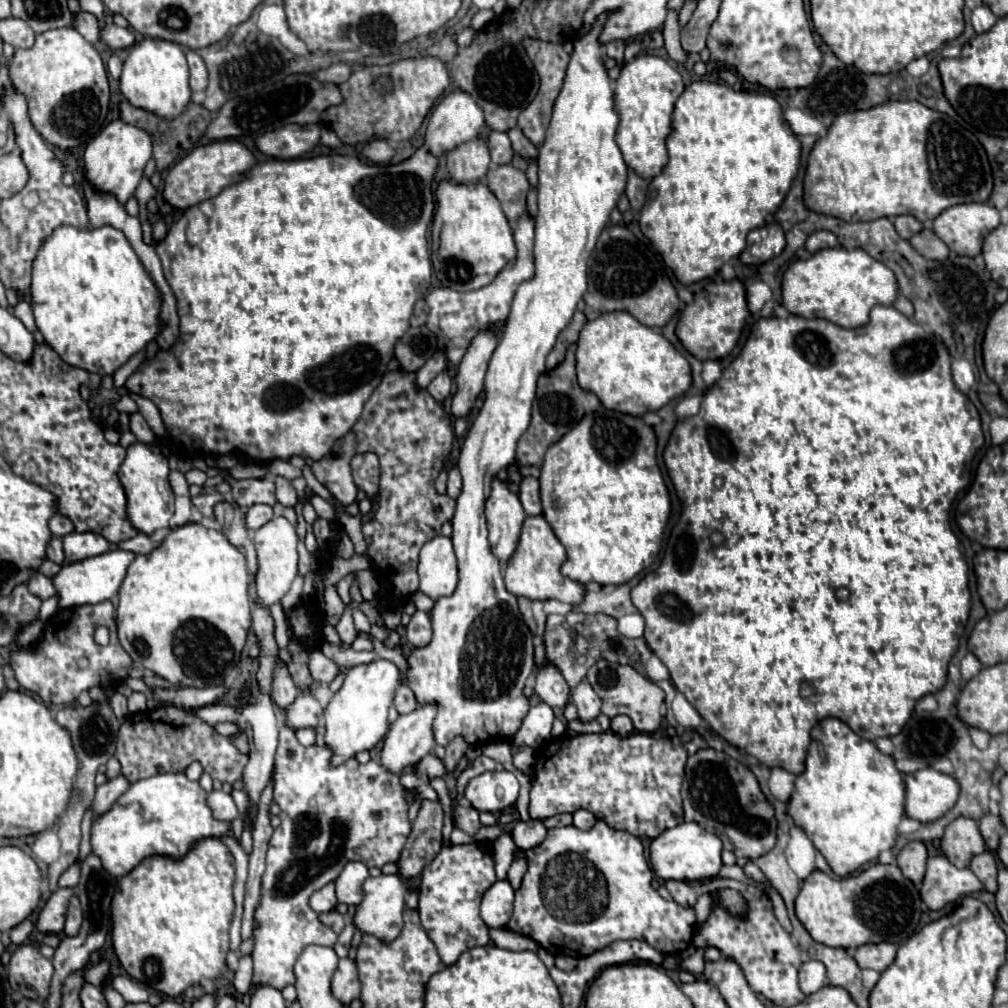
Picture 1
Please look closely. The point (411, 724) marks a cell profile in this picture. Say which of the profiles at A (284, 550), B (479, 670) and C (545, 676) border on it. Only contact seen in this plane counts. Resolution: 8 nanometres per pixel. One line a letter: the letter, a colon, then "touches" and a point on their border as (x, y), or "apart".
A: apart
B: touches (433, 719)
C: apart

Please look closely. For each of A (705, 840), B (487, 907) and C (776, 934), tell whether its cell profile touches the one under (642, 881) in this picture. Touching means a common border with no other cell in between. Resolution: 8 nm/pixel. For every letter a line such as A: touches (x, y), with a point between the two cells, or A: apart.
A: touches (651, 868)
B: touches (512, 909)
C: touches (682, 905)

